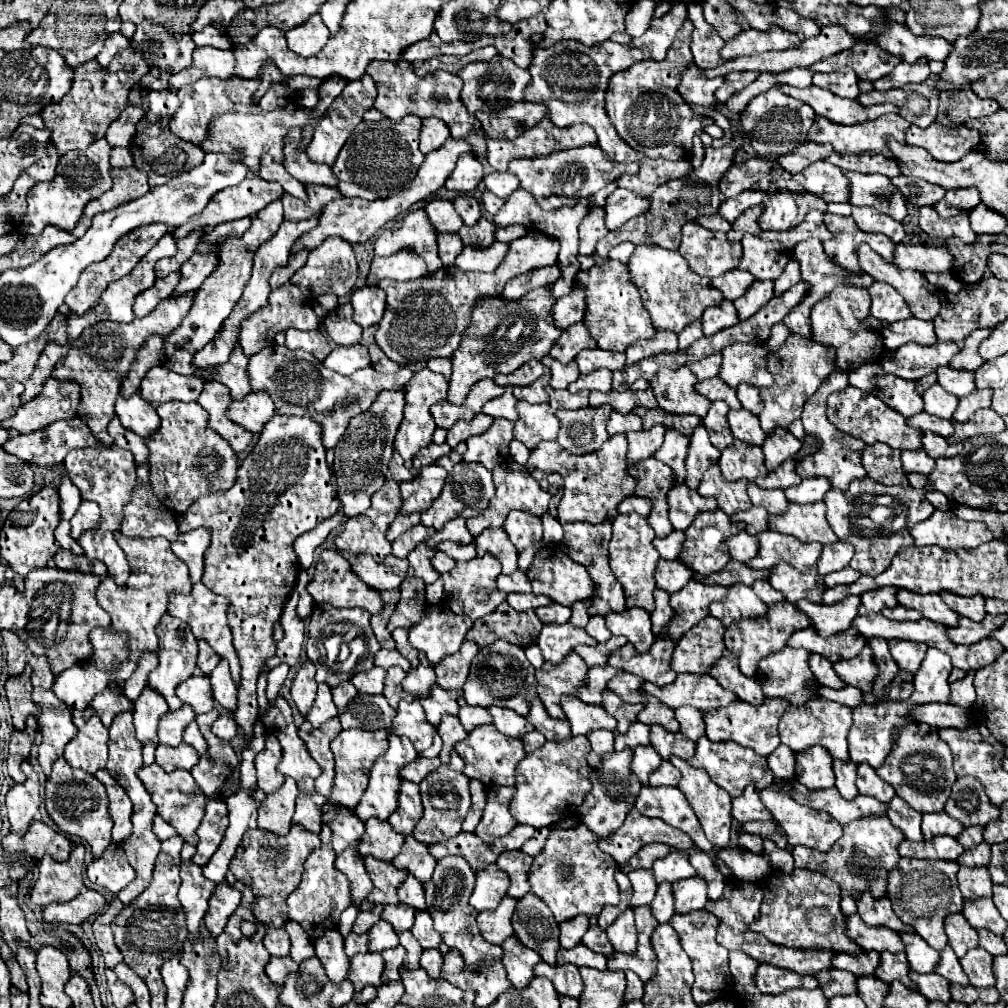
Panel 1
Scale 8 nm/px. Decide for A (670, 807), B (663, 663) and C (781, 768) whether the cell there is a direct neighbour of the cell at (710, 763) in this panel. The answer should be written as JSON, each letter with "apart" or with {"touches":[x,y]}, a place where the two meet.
{"A":"apart","B":"apart","C":{"touches":[770,768]}}

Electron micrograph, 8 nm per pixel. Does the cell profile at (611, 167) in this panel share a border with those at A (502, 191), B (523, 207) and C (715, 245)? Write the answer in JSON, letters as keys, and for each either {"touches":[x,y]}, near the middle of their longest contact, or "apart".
{"A":{"touches":[515,176]},"B":{"touches":[551,209]},"C":"apart"}

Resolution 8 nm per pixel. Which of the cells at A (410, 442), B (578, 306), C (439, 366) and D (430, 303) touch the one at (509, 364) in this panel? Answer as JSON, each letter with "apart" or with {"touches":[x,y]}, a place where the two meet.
{"A":{"touches":[448,389]},"B":{"touches":[552,316]},"C":{"touches":[451,369]},"D":{"touches":[470,319]}}

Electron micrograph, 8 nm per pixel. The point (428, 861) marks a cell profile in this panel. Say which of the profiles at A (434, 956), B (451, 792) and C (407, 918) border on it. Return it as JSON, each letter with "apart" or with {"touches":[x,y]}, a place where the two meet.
{"A":"apart","B":{"touches":[420,840]},"C":"apart"}

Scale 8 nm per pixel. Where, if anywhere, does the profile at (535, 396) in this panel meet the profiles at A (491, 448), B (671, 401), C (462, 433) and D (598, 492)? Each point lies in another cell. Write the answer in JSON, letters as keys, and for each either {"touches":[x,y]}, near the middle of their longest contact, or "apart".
{"A":"apart","B":"apart","C":"apart","D":"apart"}

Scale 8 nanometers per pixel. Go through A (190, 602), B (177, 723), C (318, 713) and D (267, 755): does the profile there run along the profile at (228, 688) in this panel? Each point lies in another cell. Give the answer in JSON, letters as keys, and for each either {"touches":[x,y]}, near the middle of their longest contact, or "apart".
{"A":{"touches":[229,671]},"B":"apart","C":"apart","D":"apart"}

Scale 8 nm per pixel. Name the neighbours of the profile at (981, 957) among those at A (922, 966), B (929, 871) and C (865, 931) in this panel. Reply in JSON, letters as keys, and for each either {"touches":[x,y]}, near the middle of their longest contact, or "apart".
{"A":"apart","B":"apart","C":"apart"}

